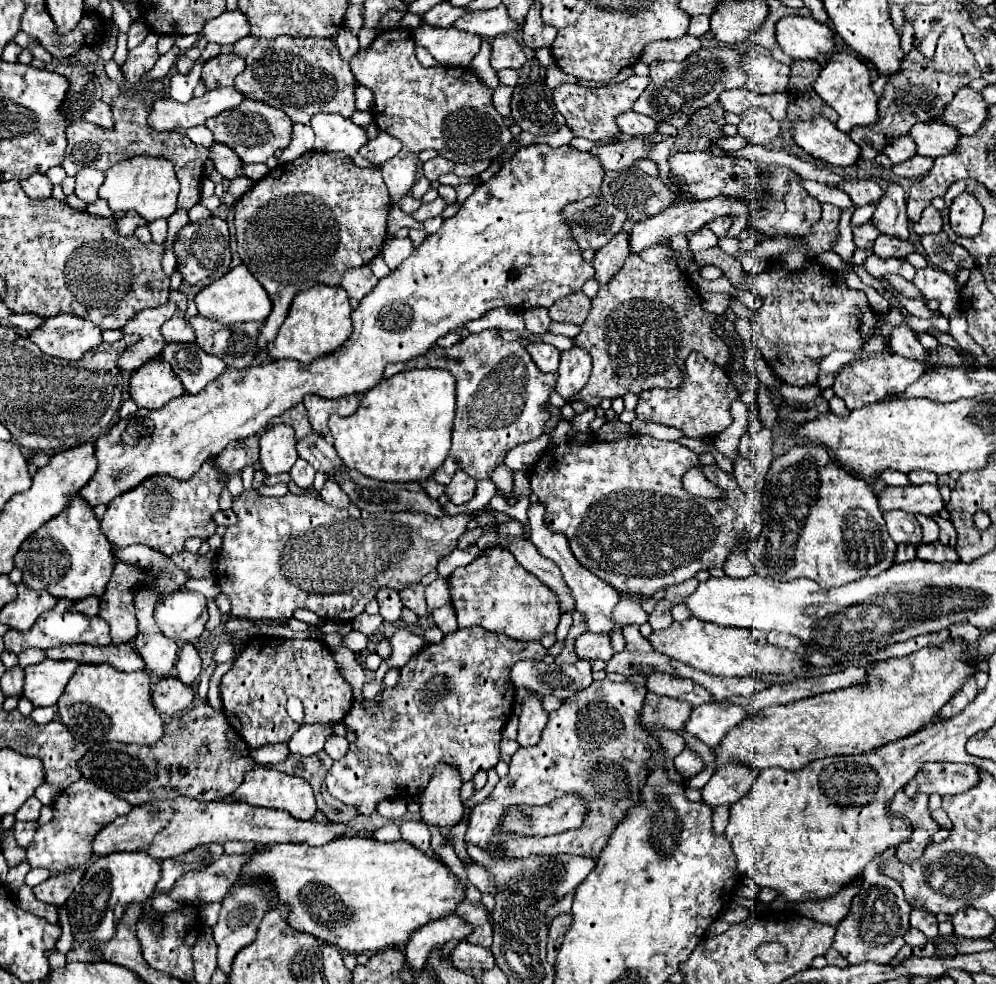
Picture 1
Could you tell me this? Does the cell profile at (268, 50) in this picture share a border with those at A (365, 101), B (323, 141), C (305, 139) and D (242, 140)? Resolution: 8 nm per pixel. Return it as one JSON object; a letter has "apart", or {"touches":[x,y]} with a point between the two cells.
{"A":{"touches":[354,95]},"B":{"touches":[329,113]},"C":{"touches":[300,122]},"D":{"touches":[272,107]}}

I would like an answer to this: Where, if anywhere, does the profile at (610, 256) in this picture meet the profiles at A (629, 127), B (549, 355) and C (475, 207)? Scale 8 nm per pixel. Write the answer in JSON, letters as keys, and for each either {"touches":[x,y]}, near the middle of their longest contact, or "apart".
{"A":"apart","B":"apart","C":{"touches":[593,269]}}

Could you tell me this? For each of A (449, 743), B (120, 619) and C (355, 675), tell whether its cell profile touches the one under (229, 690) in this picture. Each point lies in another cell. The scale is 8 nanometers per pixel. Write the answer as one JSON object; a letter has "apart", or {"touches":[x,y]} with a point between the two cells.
{"A":{"touches":[349,710]},"B":"apart","C":{"touches":[341,674]}}

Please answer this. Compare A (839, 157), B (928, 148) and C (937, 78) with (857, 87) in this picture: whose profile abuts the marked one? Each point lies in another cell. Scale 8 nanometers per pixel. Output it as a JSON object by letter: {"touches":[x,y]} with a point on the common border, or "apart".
{"A":{"touches":[840,130]},"B":"apart","C":{"touches":[869,124]}}

